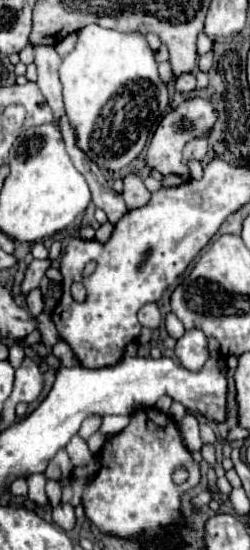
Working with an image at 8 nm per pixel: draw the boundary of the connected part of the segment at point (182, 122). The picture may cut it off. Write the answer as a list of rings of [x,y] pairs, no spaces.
[[[191,98],[191,100],[181,102],[175,110],[171,110],[159,122],[159,126],[157,126],[153,138],[151,138],[151,144],[147,148],[147,156],[145,156],[147,166],[151,170],[161,172],[163,176],[175,174],[175,176],[181,176],[183,180],[191,178],[189,168],[183,166],[183,148],[189,142],[189,138],[197,138],[197,136],[209,134],[213,122],[215,122],[215,108],[207,100],[203,100],[203,98]]]

